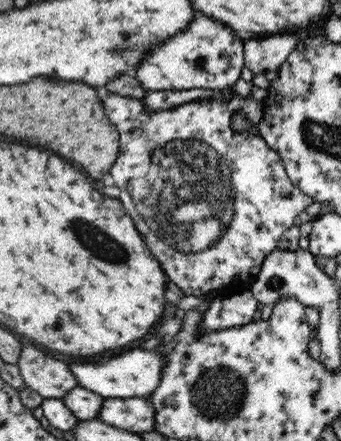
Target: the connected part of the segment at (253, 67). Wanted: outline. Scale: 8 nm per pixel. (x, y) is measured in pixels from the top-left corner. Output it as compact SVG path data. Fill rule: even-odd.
M280 32L263 38L244 41L245 66L253 74L278 71L287 56L294 50L300 32Z

